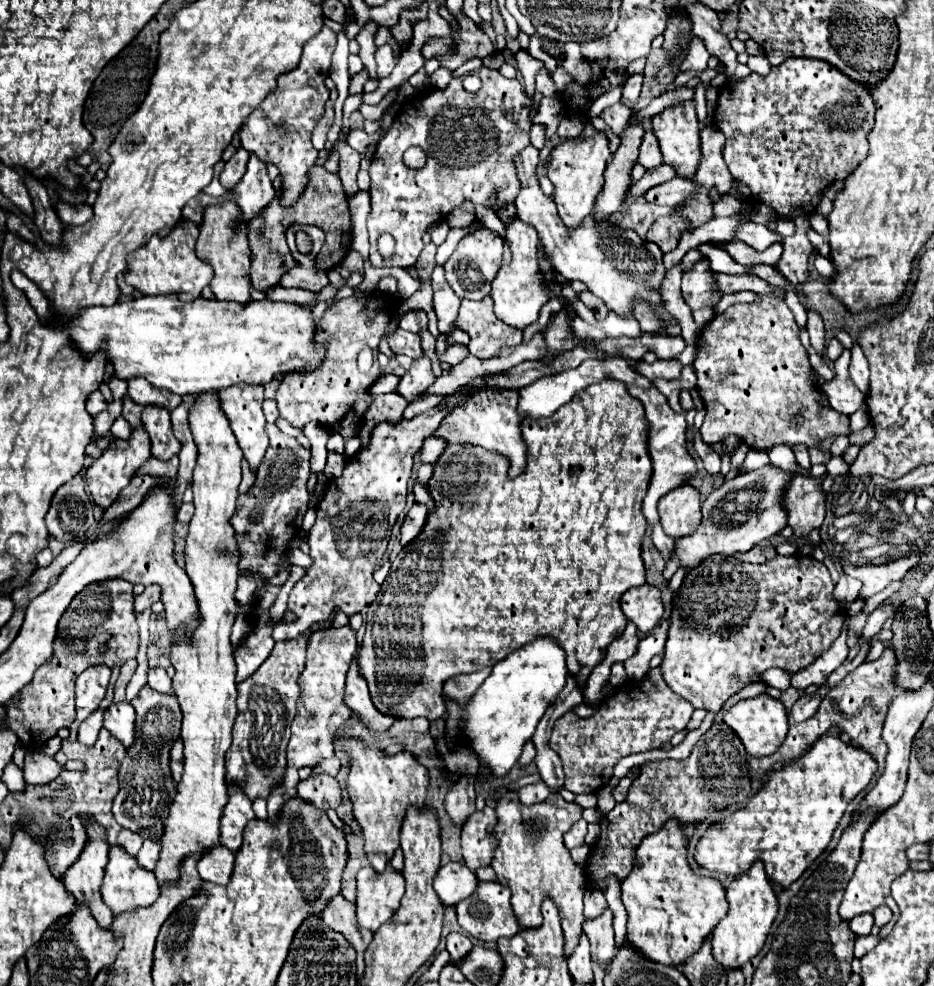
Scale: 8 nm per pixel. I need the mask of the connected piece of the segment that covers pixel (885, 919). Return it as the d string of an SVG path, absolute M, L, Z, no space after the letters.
M885 905L879 906L873 911L874 924L882 927L887 924L892 918L892 911Z

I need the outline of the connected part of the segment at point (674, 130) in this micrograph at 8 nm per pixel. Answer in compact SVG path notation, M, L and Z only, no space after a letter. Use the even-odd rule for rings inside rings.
M694 100L682 102L674 108L664 110L658 116L652 116L652 130L656 132L656 138L660 140L660 150L662 150L664 162L668 166L672 166L678 176L694 180L698 164L700 164L700 156L702 156L702 152L700 152L700 124L696 118Z

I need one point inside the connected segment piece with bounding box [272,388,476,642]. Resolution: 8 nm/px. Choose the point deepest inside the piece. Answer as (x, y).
(352, 530)

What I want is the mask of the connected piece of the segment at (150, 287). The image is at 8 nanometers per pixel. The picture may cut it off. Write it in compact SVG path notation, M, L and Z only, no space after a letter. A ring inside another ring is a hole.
M180 222L164 240L154 236L146 248L136 250L128 256L130 272L126 274L126 284L136 288L144 296L156 294L176 294L182 302L192 302L200 298L202 290L212 280L212 268L196 256L196 236L198 228L188 222Z

